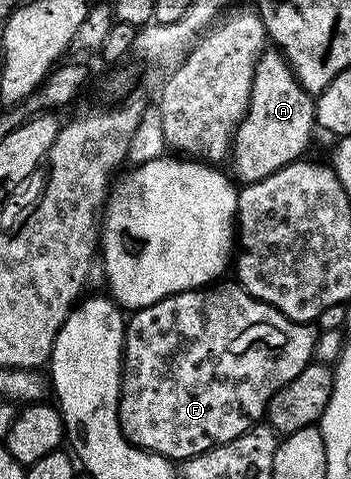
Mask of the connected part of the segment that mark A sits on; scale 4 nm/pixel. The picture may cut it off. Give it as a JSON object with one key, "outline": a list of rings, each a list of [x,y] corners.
{"outline":[[[271,47],[260,53],[259,62],[255,65],[253,75],[253,87],[247,100],[247,114],[239,120],[239,126],[235,128],[233,144],[229,154],[230,160],[235,160],[236,178],[244,177],[244,182],[260,181],[269,175],[273,175],[281,167],[292,165],[300,160],[311,141],[311,132],[316,132],[315,123],[315,97],[305,92],[301,83],[291,70],[291,64],[283,57],[278,49]]]}

